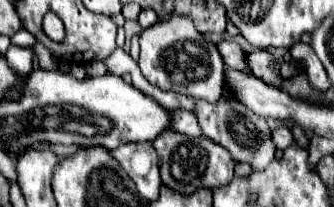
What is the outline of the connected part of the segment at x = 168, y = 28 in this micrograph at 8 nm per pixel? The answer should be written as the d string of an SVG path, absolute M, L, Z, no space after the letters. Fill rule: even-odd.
M175 17L167 23L159 21L155 27L149 27L141 33L141 57L139 67L143 77L157 85L163 91L175 91L183 95L191 95L195 99L215 101L221 97L223 91L223 59L217 47L207 41L205 35L195 31L191 19Z

